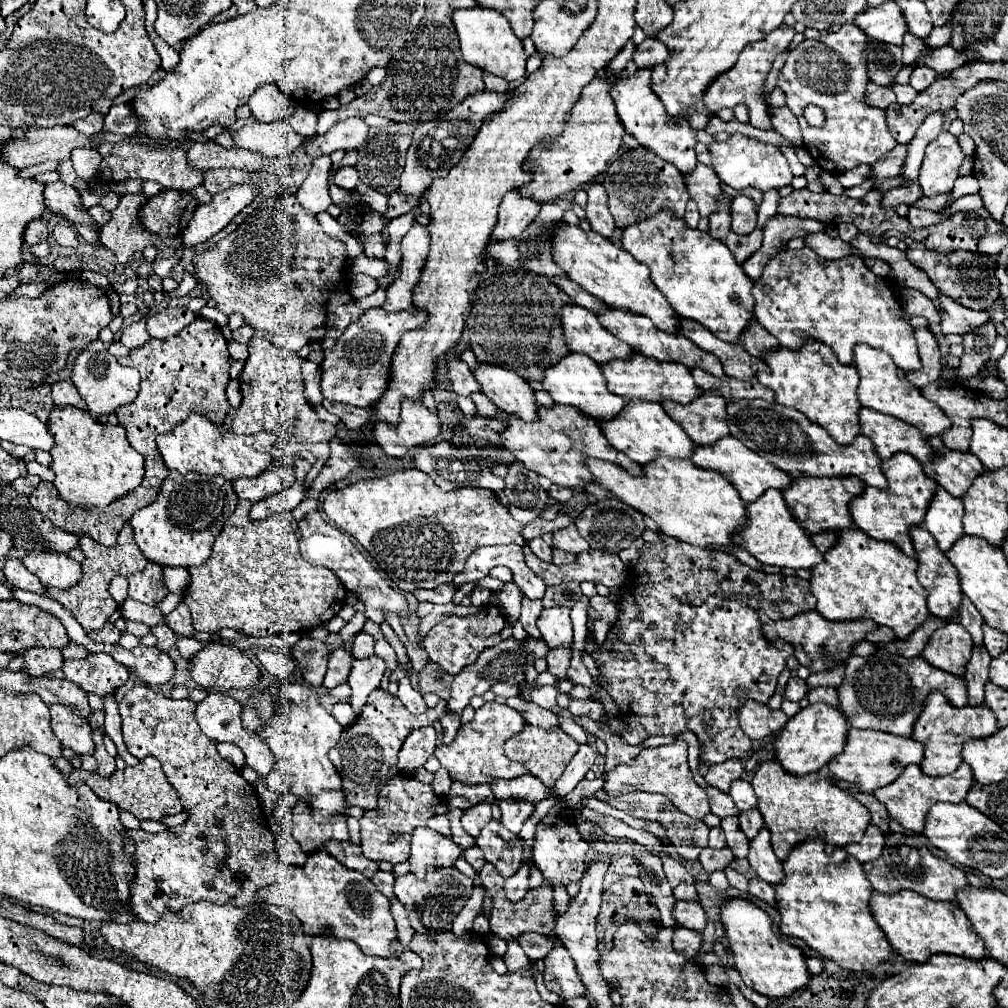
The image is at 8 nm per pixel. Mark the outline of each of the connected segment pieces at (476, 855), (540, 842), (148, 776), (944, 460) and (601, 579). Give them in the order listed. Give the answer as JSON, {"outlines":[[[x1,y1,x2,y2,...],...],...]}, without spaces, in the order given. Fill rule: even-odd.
{"outlines":[[[475,845,471,851,467,851,467,853,463,853,463,857,467,859,467,863,471,863,471,867,479,873,481,871,481,867,485,865,485,861,481,861,481,849]],[[575,823,561,825,561,833,557,827,549,827,549,825,537,827,535,845,533,845,533,861,551,887,555,885,567,887,569,883,577,883,583,877,587,853,589,853,589,843,581,839]],[[145,757,135,767,125,767,123,771,115,771,109,779,101,779,95,773,89,773,85,769,73,769,67,781,71,785,75,785,77,781,85,783,87,787,91,787,93,793,97,793,97,797,101,797,105,801,113,801,119,809,133,813,139,821,145,821,145,819,161,821,167,815,177,815,183,811,183,805,181,805,181,799,179,799,175,787,165,779,161,765,153,757]],[[939,437,929,439,929,443,933,445,933,449,937,453,931,463,923,465,925,475,935,479,953,497,961,499,967,493,967,489,971,487,973,479,985,471,985,465,971,453,949,451,947,447,943,447]],[[523,545,523,555,527,567,543,579,545,585,561,585,567,581,595,581,608,588,621,587,627,579,628,571,616,554,600,550,589,550,579,554,577,563,553,565,537,559,529,545]]]}

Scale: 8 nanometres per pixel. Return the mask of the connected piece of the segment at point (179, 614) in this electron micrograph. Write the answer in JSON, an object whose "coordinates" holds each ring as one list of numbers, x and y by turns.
{"coordinates":[[181,603,175,611,171,611,167,615,167,621,175,633,179,633,183,637,193,637,195,629,191,625,191,613,189,613,189,607,185,603]]}

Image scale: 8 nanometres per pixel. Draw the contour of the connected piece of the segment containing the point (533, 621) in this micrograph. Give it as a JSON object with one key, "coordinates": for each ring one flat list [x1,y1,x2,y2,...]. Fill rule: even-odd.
{"coordinates":[[523,599,523,609,521,609,519,621,521,621,523,629,525,629,531,637,535,637,535,639,541,639,541,633,539,633,539,629,537,629,537,619,539,619,539,613,541,613,541,611,543,611,541,601,533,603,531,599]]}

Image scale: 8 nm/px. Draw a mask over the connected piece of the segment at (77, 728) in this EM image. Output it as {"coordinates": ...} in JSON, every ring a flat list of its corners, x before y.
{"coordinates":[[53,705,51,711,51,729,53,735,61,741,65,749,71,749,77,755,89,755,93,753,93,737,91,727,83,719,77,719,69,707]]}

